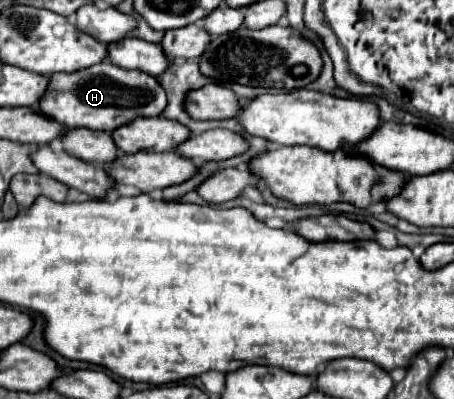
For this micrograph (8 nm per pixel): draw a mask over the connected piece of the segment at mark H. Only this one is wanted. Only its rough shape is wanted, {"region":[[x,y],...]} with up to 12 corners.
{"region":[[111,61],[53,73],[41,113],[115,131],[157,117],[165,89]]}

